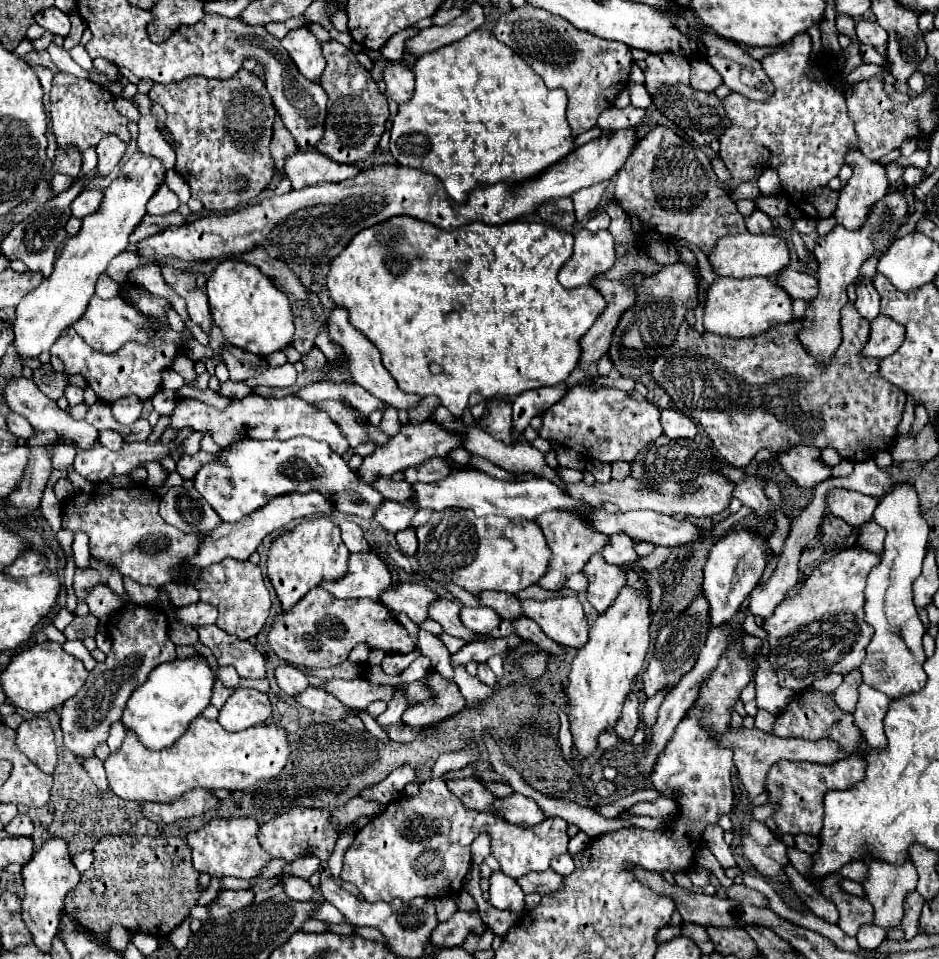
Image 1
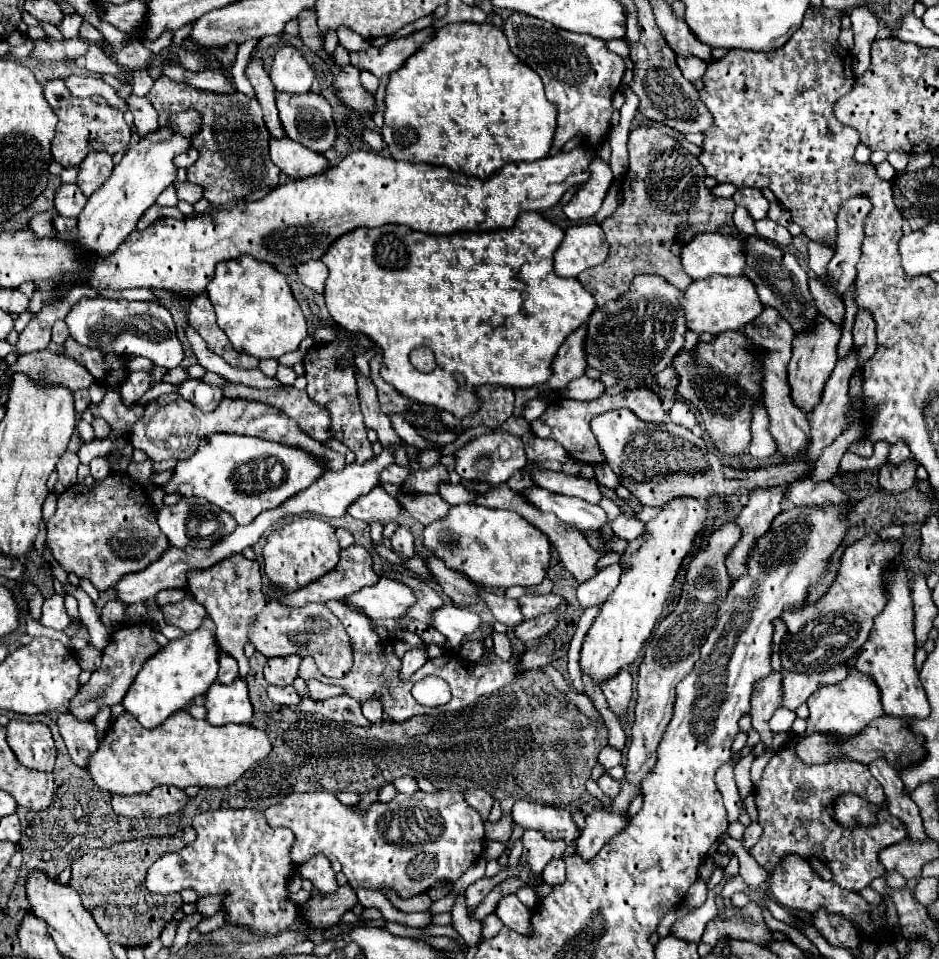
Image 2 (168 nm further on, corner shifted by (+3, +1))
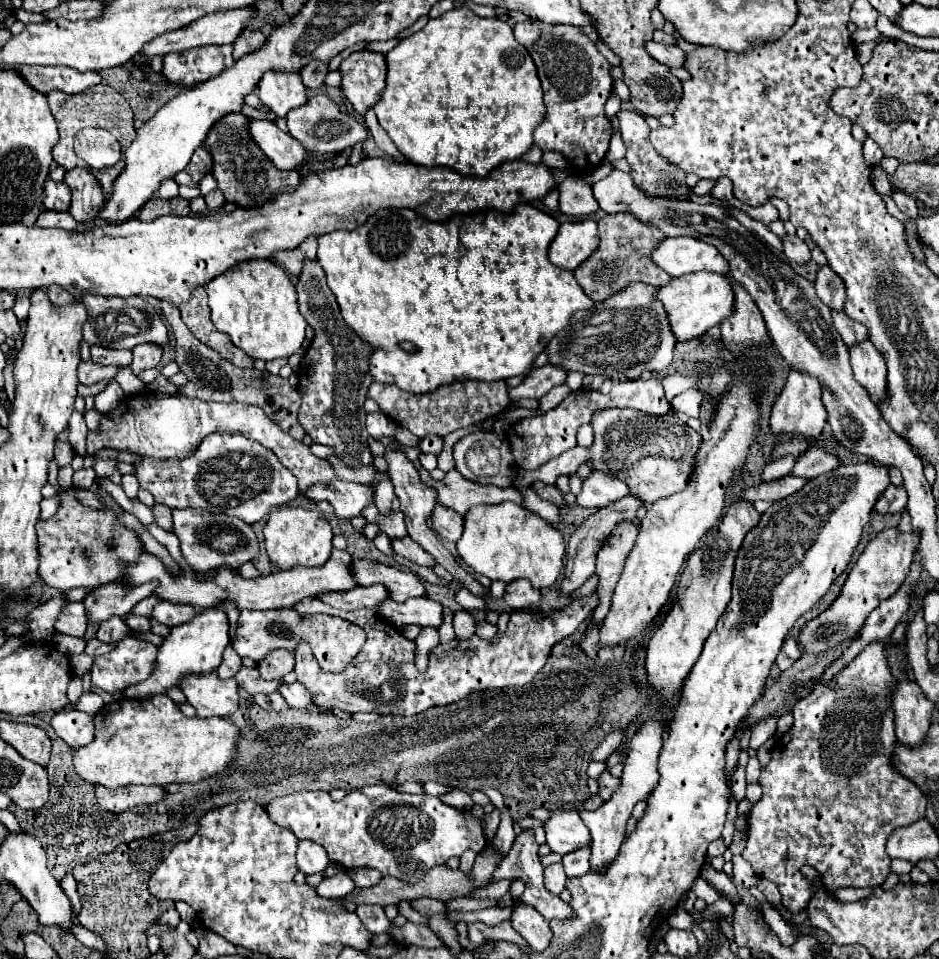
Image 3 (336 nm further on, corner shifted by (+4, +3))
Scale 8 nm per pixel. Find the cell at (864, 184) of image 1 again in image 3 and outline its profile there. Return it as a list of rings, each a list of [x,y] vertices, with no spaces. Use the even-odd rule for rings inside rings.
[[[828,265],[820,267],[814,287],[816,287],[816,293],[818,293],[820,301],[824,305],[828,305],[832,311],[844,309],[844,299],[846,299],[844,283],[840,281],[840,277]]]

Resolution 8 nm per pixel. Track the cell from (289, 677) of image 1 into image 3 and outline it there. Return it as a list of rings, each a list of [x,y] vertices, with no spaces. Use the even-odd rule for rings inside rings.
[[[276,649],[258,663],[262,679],[282,679],[292,669],[294,669],[294,653],[288,649]]]

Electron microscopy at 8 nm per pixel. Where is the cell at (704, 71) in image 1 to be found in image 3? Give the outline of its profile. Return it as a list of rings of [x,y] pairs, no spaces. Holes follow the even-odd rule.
[[[650,39],[648,43],[644,43],[644,49],[648,51],[648,55],[652,55],[652,59],[656,59],[658,63],[662,63],[666,67],[682,67],[684,65],[686,53],[676,45],[664,45],[664,43],[656,43]]]

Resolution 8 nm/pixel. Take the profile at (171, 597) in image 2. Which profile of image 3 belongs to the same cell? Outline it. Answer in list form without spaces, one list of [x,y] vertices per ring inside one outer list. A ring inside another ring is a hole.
[[[146,597],[146,599],[142,599],[140,603],[136,603],[136,607],[132,607],[132,615],[142,615],[142,617],[150,617],[150,613],[152,613],[152,607],[158,603],[160,599],[158,597]]]

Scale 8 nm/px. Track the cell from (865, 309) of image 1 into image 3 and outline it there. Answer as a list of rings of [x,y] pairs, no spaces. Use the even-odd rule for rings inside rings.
[[[864,341],[850,349],[854,379],[868,391],[874,403],[886,399],[886,363],[872,341]]]

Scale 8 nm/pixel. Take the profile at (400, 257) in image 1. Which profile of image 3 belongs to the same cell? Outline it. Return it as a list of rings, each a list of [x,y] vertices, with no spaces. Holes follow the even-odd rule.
[[[518,203],[512,213],[500,215],[500,211],[472,211],[468,215],[454,215],[452,219],[446,219],[444,223],[430,223],[422,215],[416,215],[412,209],[384,209],[378,211],[376,215],[370,215],[368,221],[354,231],[332,231],[328,235],[322,235],[318,239],[318,253],[316,259],[326,271],[328,287],[336,295],[336,301],[340,305],[340,313],[346,321],[346,325],[356,331],[360,337],[366,339],[366,343],[372,347],[372,355],[368,359],[370,363],[370,375],[374,381],[380,383],[394,383],[402,391],[408,393],[430,393],[438,389],[440,385],[448,385],[454,381],[464,381],[464,379],[476,379],[476,381],[498,381],[498,379],[508,379],[514,375],[524,375],[530,373],[532,361],[536,355],[546,347],[548,339],[556,335],[556,331],[564,329],[568,325],[568,319],[572,313],[580,309],[594,307],[592,299],[584,295],[582,287],[576,283],[572,271],[560,269],[548,261],[548,245],[556,237],[558,231],[558,221],[550,217],[548,213],[528,205],[528,203]],[[402,341],[412,341],[418,347],[418,353],[406,353],[400,343]]]

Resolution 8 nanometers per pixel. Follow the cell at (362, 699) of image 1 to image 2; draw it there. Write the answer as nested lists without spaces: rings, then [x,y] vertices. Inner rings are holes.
[[[307,681],[307,687],[309,687],[309,693],[311,697],[319,699],[319,701],[325,701],[325,699],[331,699],[331,697],[339,697],[339,695],[345,695],[345,689],[341,687],[335,687],[335,685],[325,685],[321,681]]]

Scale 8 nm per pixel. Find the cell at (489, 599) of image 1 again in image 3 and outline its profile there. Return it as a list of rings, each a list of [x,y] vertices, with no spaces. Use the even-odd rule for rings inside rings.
[[[408,535],[404,539],[392,539],[390,545],[396,555],[406,557],[418,565],[424,565],[424,567],[434,567],[434,557],[426,549],[422,549],[416,541],[412,541]]]

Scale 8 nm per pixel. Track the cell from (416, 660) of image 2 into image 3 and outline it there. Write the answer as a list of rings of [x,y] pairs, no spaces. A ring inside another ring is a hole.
[[[436,627],[422,629],[418,639],[416,639],[416,649],[418,649],[416,651],[416,663],[426,663],[426,667],[428,667],[428,653],[438,643],[440,643],[440,637],[438,637],[438,629]]]

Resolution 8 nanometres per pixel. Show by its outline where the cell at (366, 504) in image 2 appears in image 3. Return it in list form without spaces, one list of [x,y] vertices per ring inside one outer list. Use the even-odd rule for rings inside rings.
[[[332,479],[332,483],[316,483],[316,487],[308,487],[304,495],[312,501],[328,501],[338,517],[356,517],[360,511],[374,501],[374,489],[368,485]]]

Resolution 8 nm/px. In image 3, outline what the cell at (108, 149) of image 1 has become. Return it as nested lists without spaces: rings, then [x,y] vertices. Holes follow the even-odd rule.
[[[76,167],[66,171],[64,183],[72,189],[72,201],[70,201],[68,213],[78,223],[94,221],[96,211],[100,211],[100,203],[104,201],[96,177],[88,169]]]

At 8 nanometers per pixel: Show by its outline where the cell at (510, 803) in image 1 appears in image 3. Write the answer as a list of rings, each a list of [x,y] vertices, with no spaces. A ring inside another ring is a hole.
[[[554,811],[552,819],[544,823],[546,843],[554,853],[566,855],[586,845],[592,845],[588,839],[588,827],[582,823],[576,811]]]

